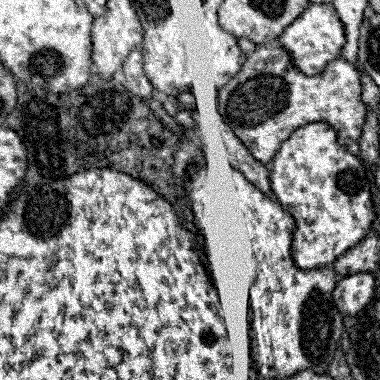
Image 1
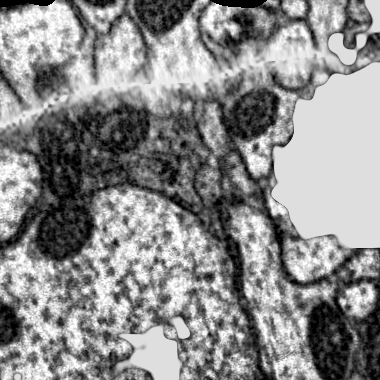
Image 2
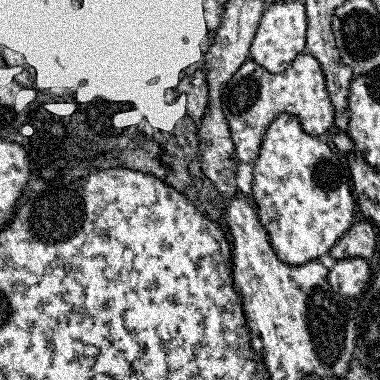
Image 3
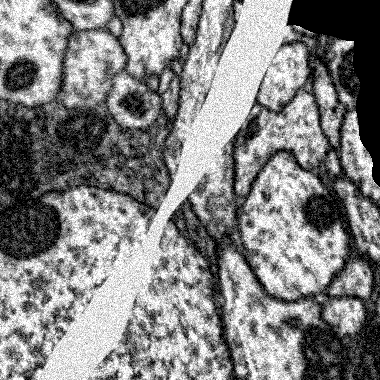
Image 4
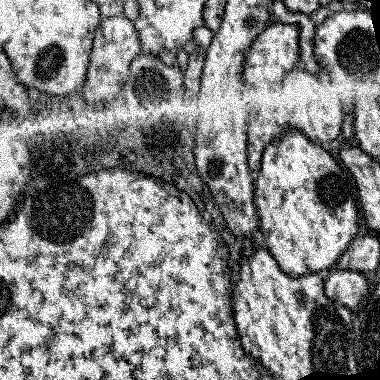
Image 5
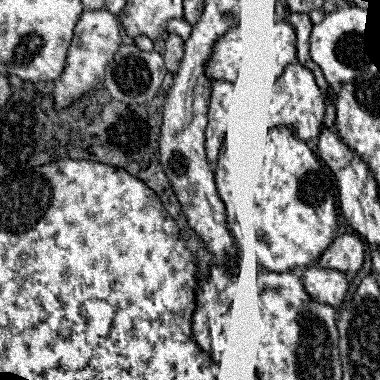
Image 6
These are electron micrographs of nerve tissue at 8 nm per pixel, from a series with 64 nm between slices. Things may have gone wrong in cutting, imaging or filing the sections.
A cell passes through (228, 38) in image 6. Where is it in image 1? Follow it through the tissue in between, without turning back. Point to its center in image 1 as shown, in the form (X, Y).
(315, 40)

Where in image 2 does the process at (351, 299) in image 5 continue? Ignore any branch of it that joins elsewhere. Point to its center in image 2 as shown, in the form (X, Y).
(358, 300)

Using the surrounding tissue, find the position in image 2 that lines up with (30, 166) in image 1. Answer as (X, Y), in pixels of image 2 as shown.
(50, 184)

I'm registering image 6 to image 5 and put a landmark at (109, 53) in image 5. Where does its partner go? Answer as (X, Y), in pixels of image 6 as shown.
(90, 42)

